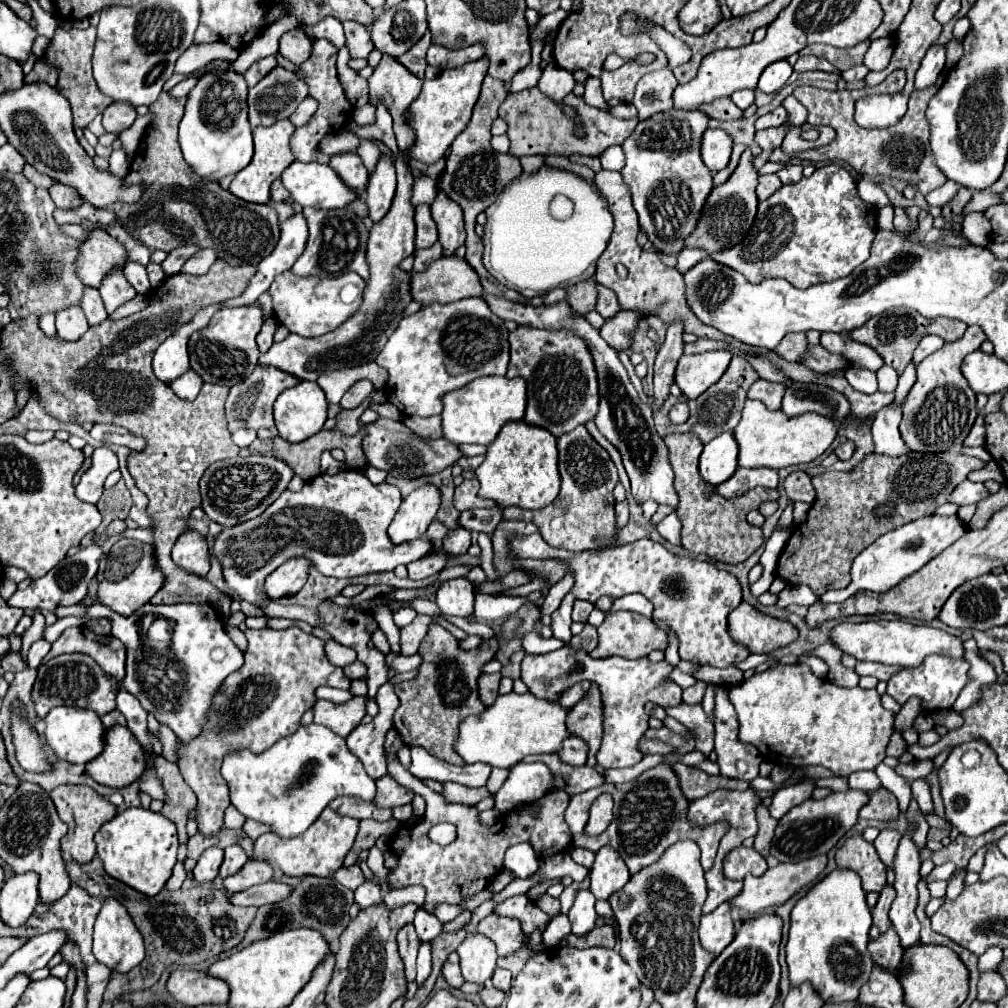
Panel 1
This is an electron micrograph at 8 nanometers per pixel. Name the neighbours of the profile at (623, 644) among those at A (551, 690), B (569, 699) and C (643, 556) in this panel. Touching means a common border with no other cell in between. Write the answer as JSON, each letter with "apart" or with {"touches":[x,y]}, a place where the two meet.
{"A":{"touches":[617,655]},"B":"apart","C":{"touches":[656,624]}}

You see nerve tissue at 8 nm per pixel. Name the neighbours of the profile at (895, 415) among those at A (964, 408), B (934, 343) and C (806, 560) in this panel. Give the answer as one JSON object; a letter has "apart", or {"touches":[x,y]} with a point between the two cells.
{"A":{"touches":[899,430]},"B":"apart","C":{"touches":[890,455]}}

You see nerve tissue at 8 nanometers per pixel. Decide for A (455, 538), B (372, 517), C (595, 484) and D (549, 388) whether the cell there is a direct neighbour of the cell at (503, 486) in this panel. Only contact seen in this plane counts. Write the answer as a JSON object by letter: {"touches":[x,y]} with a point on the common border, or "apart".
{"A":"apart","B":"apart","C":{"touches":[559,486]},"D":{"touches":[541,427]}}

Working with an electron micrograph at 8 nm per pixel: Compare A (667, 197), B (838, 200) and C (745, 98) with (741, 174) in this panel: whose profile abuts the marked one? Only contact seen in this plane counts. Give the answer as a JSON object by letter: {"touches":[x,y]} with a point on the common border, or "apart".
{"A":{"touches":[698,217]},"B":{"touches":[744,237]},"C":"apart"}

